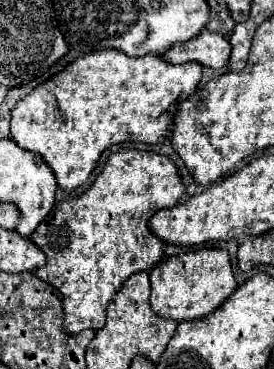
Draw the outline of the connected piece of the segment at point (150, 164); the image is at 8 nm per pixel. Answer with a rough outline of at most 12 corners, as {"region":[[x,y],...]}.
{"region":[[122,149],[30,235],[64,331],[102,329],[124,281],[160,263],[150,217],[186,185]]}

